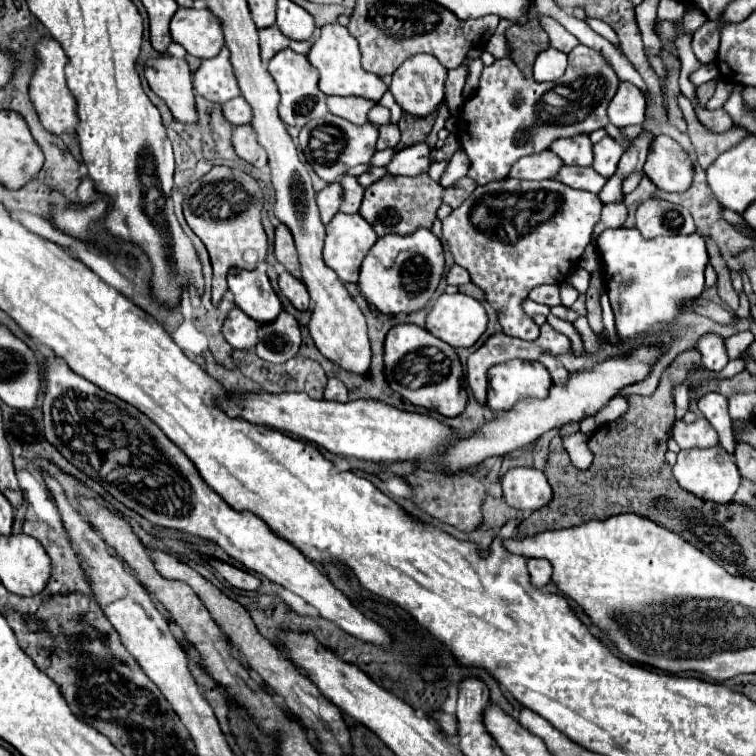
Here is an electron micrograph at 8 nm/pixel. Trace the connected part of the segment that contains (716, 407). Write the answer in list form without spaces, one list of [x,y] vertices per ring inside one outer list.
[[[707,393],[697,401],[697,407],[711,421],[711,425],[717,429],[723,449],[727,449],[727,453],[733,455],[735,441],[731,435],[731,417],[727,413],[727,399],[721,393]]]

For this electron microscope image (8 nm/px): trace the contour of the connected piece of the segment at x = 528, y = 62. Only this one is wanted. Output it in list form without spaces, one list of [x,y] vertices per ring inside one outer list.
[[[529,19],[525,25],[511,25],[505,29],[505,39],[521,73],[525,73],[525,77],[533,75],[537,55],[549,47],[549,37],[541,25],[535,19]]]

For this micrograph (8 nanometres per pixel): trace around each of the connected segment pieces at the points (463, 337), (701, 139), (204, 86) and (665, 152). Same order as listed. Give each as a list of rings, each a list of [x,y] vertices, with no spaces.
[[[443,293],[429,311],[425,329],[451,347],[473,347],[487,329],[487,313],[469,295]]]
[[[679,95],[679,107],[685,115],[685,121],[689,125],[689,131],[687,135],[691,137],[691,143],[695,147],[695,153],[697,153],[697,161],[701,165],[701,169],[707,169],[719,153],[723,153],[725,149],[737,145],[743,137],[747,137],[747,129],[745,127],[733,127],[721,135],[713,135],[709,133],[699,121],[697,121],[697,115],[693,111],[693,105],[691,101],[685,97],[685,95]]]
[[[223,47],[217,57],[201,63],[193,75],[193,89],[197,95],[213,103],[225,103],[241,95],[237,89],[237,79],[233,77],[233,67],[229,65],[229,49]]]
[[[667,135],[653,139],[643,171],[663,191],[687,191],[693,181],[693,167],[687,153]]]

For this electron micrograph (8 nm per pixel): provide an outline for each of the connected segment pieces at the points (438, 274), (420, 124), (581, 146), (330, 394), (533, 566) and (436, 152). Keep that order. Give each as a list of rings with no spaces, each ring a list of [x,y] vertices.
[[[417,229],[409,235],[385,235],[369,249],[361,265],[359,287],[371,307],[385,315],[413,313],[425,307],[433,297],[445,271],[441,241],[429,229]]]
[[[405,113],[399,121],[399,131],[401,131],[401,141],[395,145],[395,151],[405,149],[407,145],[417,145],[417,143],[427,143],[427,135],[431,133],[431,127],[435,123],[435,115],[431,113],[429,117],[413,117]]]
[[[589,135],[557,139],[551,143],[549,149],[563,161],[563,165],[587,167],[593,163],[593,145],[589,141]]]
[[[329,379],[327,389],[325,389],[325,399],[327,399],[327,401],[329,401],[329,399],[335,399],[335,401],[341,401],[341,403],[349,401],[349,399],[347,399],[347,389],[345,389],[345,385],[343,385],[339,379]]]
[[[527,559],[527,569],[529,569],[529,575],[531,575],[533,587],[543,589],[543,587],[549,583],[549,577],[551,577],[551,571],[553,571],[553,569],[549,569],[549,563],[547,563],[547,561]]]
[[[450,134],[441,149],[437,147],[429,147],[431,149],[431,161],[450,160],[455,151],[459,149],[460,142],[454,134]]]

